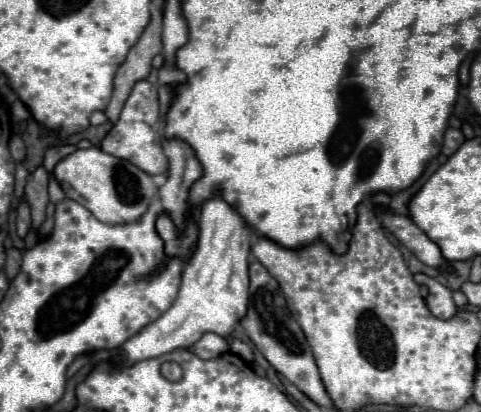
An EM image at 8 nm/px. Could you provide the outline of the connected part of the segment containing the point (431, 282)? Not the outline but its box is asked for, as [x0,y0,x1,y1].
[413,274,457,320]

